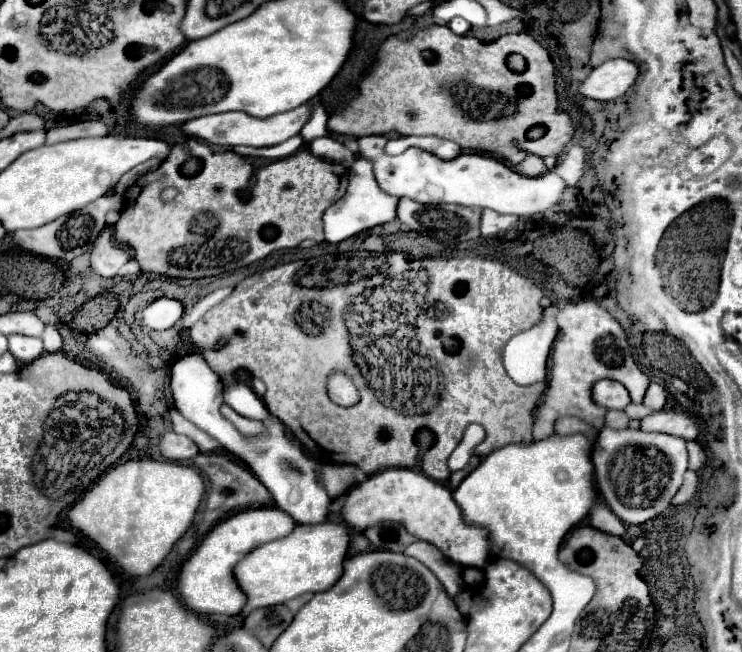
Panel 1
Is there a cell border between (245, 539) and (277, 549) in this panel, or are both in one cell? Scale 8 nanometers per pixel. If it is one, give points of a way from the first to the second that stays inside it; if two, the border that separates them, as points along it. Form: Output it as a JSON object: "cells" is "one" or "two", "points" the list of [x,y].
{"cells":"two","points":[[235,578],[233,569],[248,552],[263,546],[265,543],[272,542],[272,540],[284,538],[284,536],[287,536],[294,530],[297,524]]}

